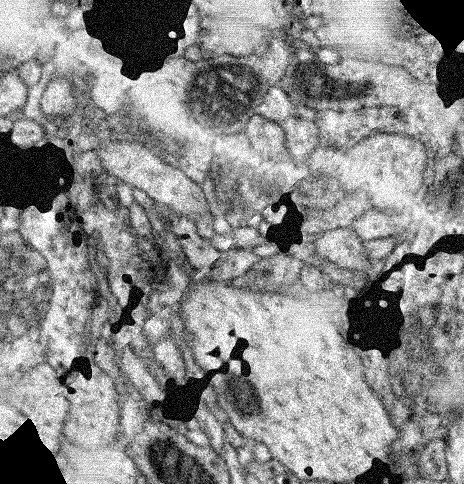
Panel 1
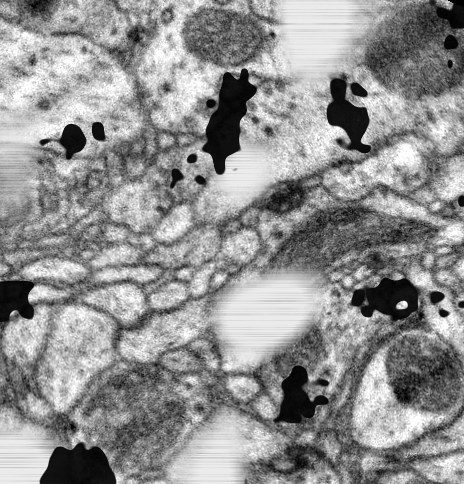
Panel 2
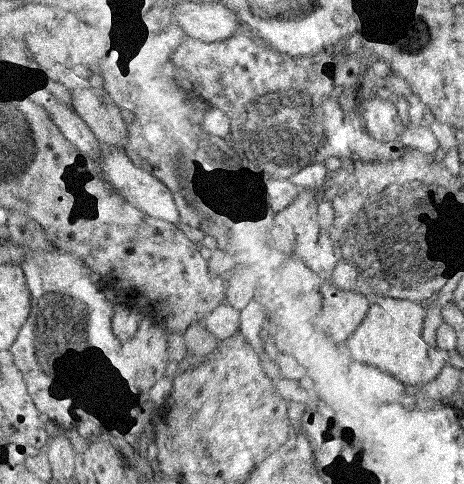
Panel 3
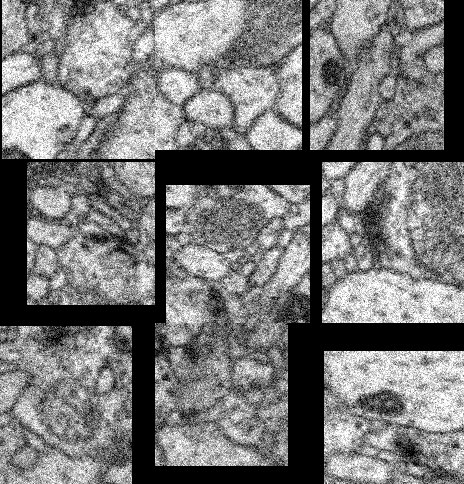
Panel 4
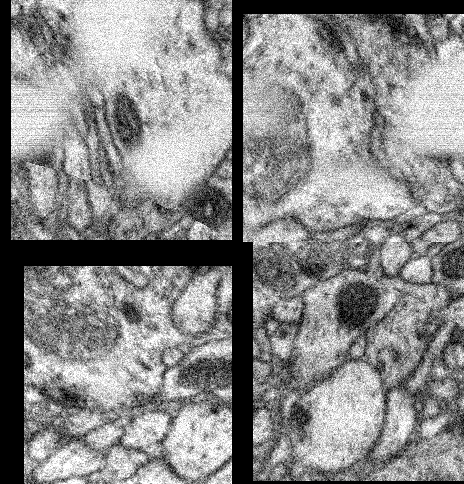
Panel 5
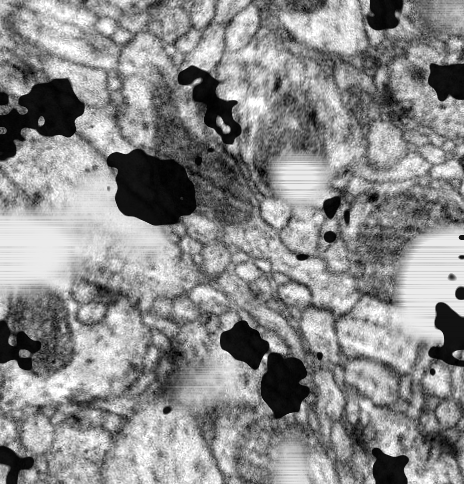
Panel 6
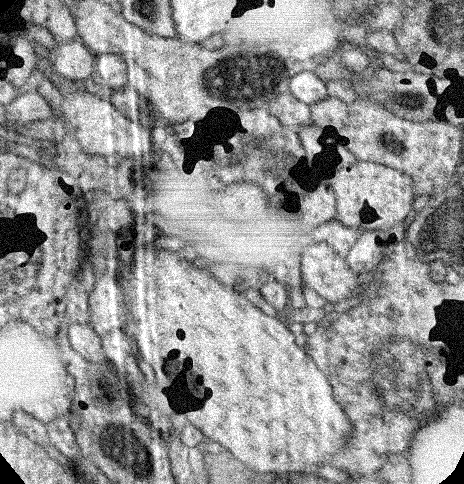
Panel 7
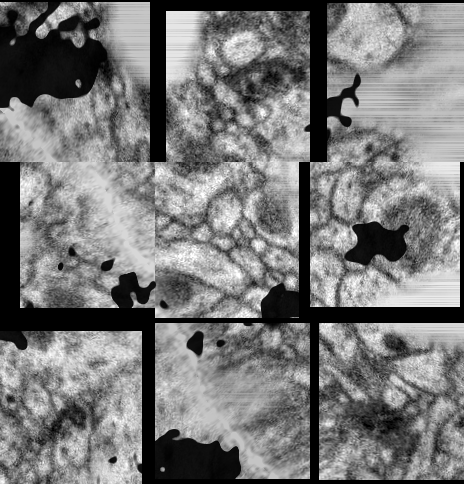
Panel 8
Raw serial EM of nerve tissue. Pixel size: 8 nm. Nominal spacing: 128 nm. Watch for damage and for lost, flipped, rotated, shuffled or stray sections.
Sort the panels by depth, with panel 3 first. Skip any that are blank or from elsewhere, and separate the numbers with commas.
3, 6, 2, 8, 4, 5, 1, 7

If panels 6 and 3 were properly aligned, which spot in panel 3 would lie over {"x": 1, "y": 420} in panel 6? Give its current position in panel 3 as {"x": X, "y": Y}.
{"x": 32, "y": 421}

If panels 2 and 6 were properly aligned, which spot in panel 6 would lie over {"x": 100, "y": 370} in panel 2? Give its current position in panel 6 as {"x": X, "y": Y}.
{"x": 383, "y": 291}

